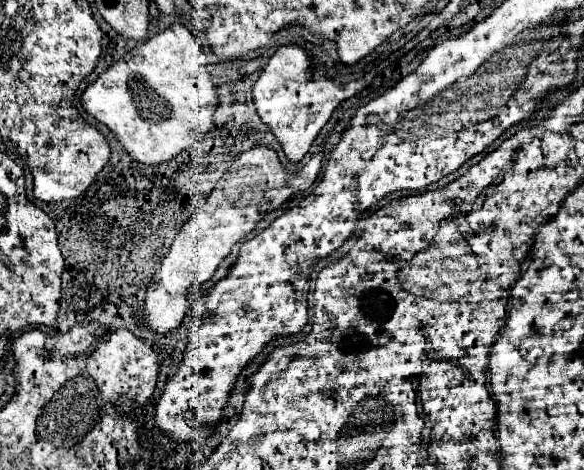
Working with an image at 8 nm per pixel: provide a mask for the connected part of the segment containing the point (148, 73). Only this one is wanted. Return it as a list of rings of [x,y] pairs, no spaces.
[[[173,23],[109,65],[85,89],[81,103],[115,133],[135,161],[157,165],[171,161],[211,129],[219,93],[197,37],[185,25]]]

